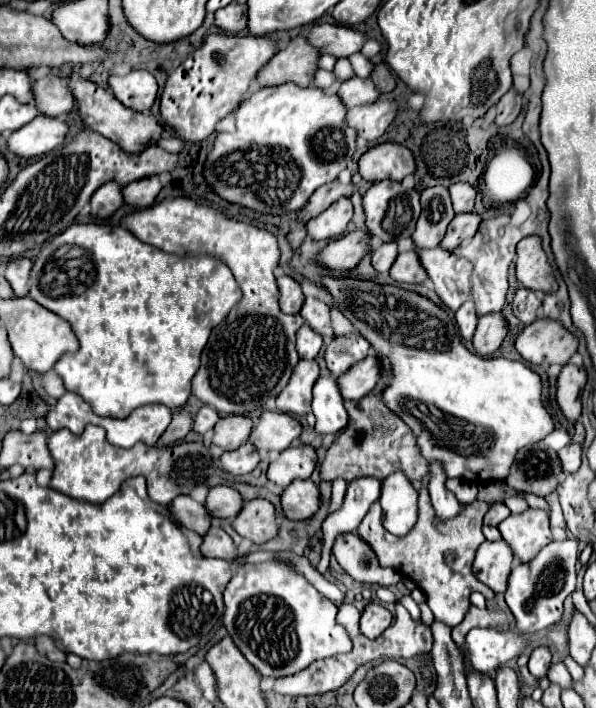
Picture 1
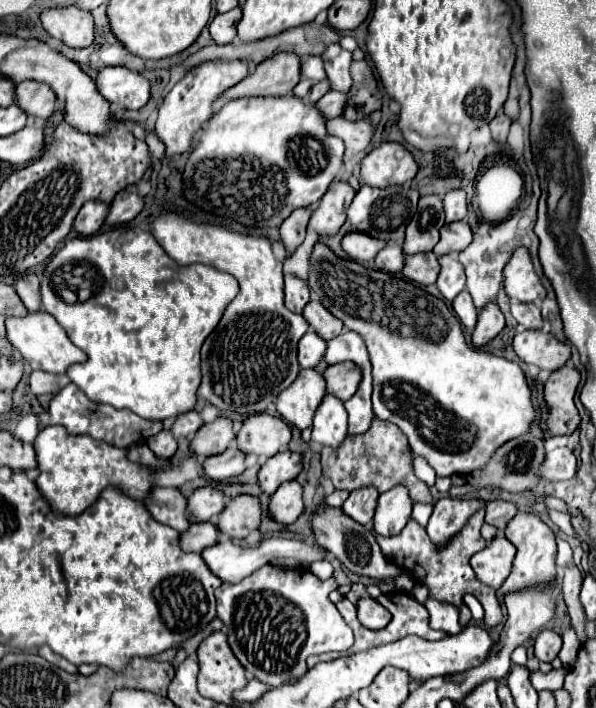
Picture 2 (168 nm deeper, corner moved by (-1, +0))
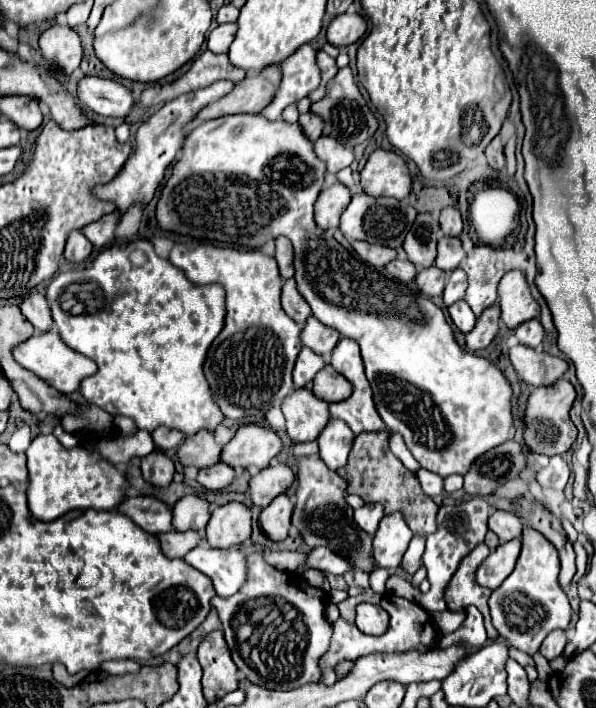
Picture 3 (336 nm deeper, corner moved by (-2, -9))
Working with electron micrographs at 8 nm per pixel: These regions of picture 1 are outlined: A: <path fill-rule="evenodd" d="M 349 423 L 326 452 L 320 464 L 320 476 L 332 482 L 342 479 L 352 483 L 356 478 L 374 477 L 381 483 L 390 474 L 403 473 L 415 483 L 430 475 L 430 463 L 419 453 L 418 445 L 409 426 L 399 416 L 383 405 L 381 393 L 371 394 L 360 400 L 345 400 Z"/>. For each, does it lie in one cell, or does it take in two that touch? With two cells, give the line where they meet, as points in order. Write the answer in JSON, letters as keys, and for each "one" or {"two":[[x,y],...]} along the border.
{"A":"one"}

